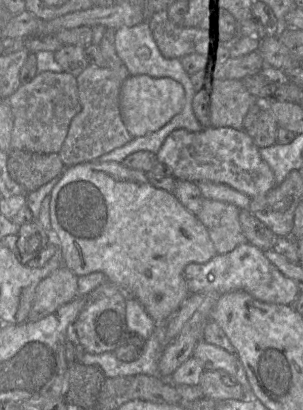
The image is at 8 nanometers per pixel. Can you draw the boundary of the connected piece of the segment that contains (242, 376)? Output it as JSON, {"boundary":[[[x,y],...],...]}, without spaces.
{"boundary":[[[202,339],[196,345],[193,356],[201,362],[205,370],[227,371],[236,378],[247,394],[252,393],[247,373],[236,352],[229,352]]]}

